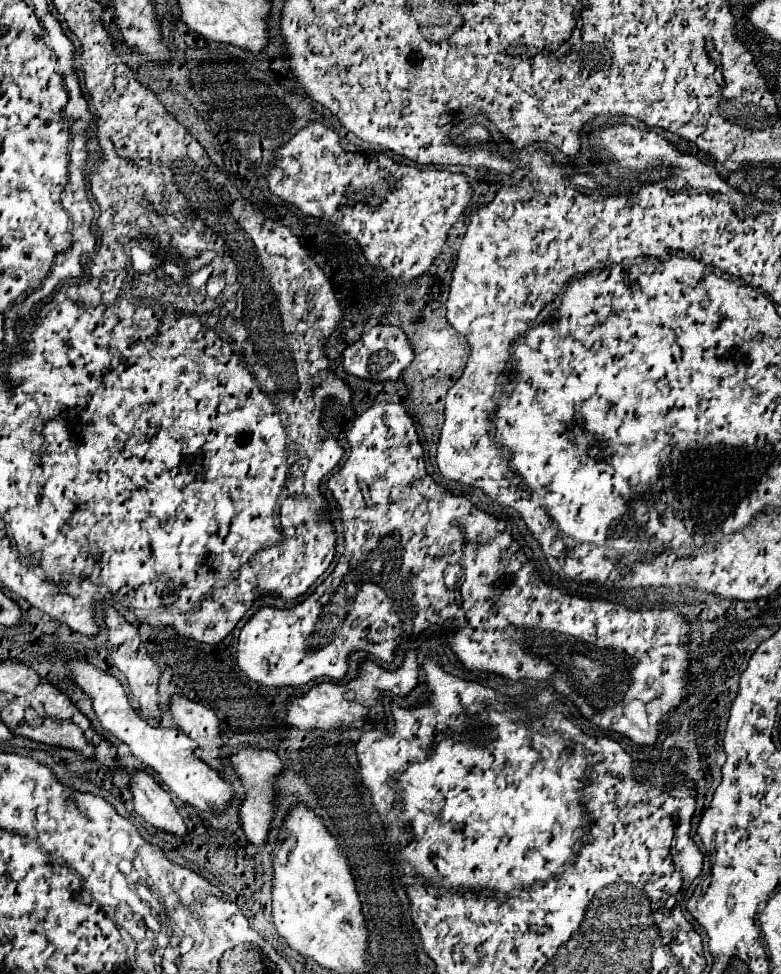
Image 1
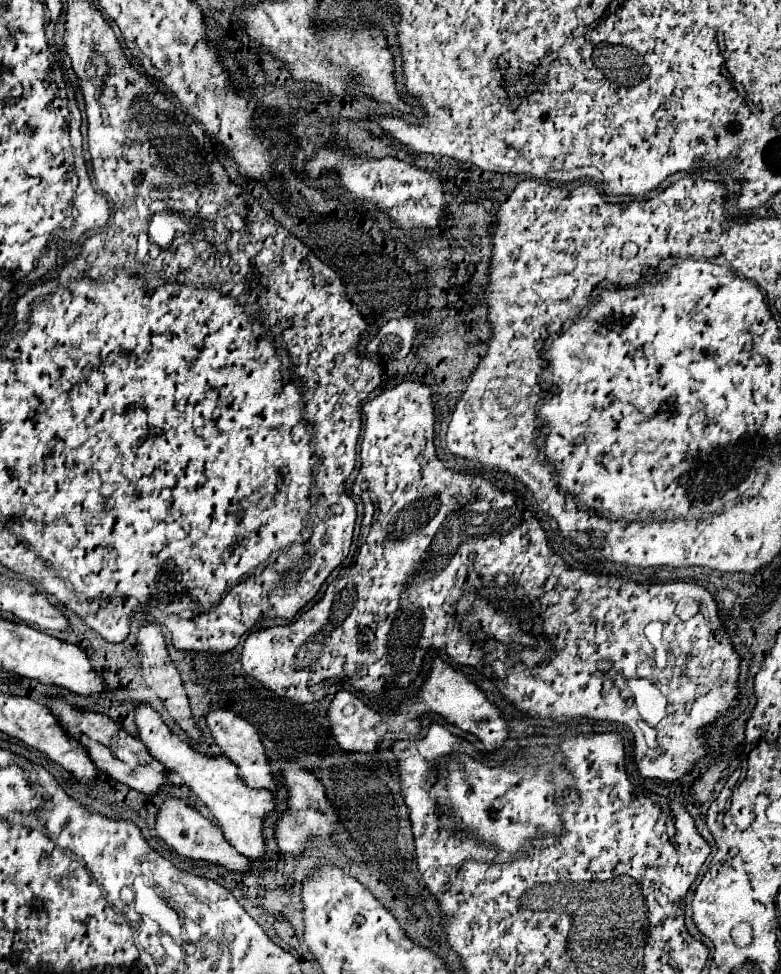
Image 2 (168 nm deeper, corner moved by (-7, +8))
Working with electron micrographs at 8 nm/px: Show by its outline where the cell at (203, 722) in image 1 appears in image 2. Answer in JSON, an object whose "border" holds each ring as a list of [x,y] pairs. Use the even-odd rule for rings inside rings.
{"border":[[[214,710],[206,716],[206,722],[208,722],[208,728],[210,728],[214,740],[218,742],[222,752],[238,766],[240,774],[244,776],[244,780],[250,788],[266,788],[266,790],[278,788],[278,782],[274,780],[274,772],[268,766],[268,756],[264,752],[262,738],[260,738],[258,730],[246,718],[230,712],[230,710]]]}

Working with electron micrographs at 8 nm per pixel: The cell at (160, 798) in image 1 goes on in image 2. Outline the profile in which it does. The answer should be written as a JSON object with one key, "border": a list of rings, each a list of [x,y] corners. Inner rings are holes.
{"border":[[[170,798],[162,804],[160,812],[158,812],[158,820],[156,820],[156,832],[158,836],[172,846],[180,856],[190,858],[190,860],[204,860],[210,864],[218,864],[230,872],[242,872],[242,874],[250,874],[250,860],[240,854],[226,838],[220,826],[212,824],[208,818],[200,816],[198,810],[186,806],[182,800]]]}

